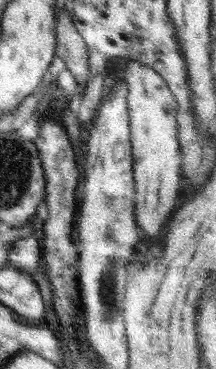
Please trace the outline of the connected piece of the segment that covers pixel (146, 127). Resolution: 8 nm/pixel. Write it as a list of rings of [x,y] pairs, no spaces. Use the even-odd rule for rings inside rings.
[[[133,60],[128,62],[124,75],[127,83],[128,115],[130,118],[131,156],[135,182],[134,217],[151,239],[161,240],[161,231],[177,208],[181,179],[181,148],[177,136],[178,105],[167,83],[153,68]]]

